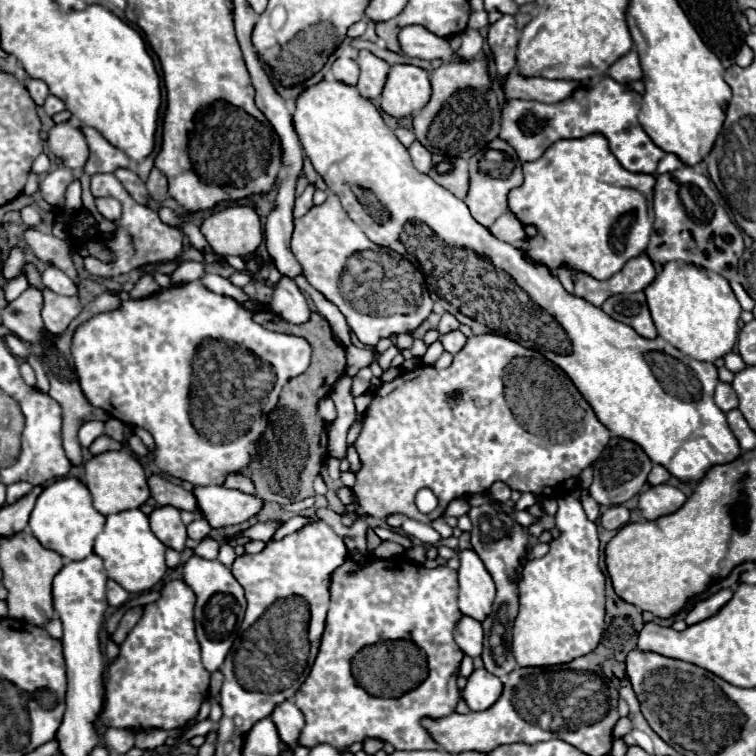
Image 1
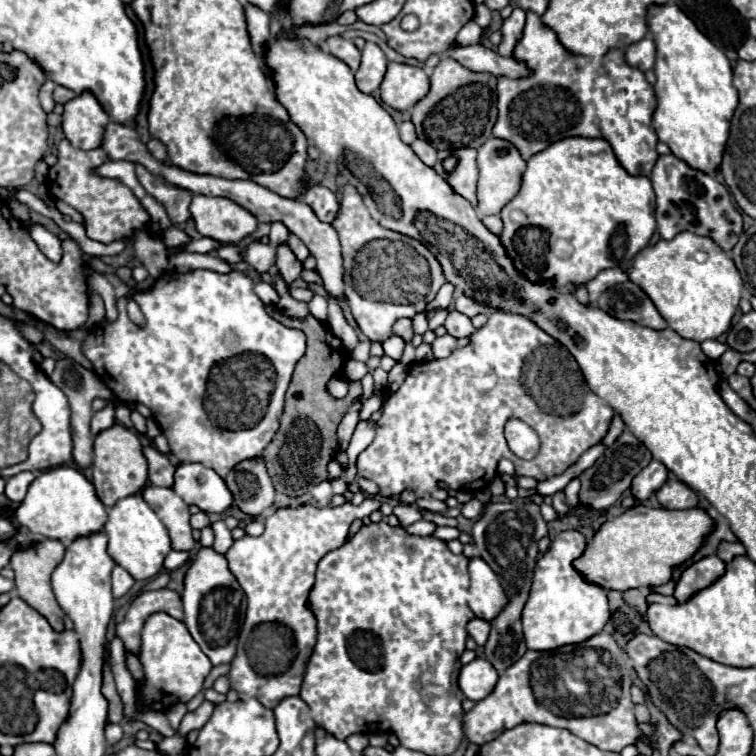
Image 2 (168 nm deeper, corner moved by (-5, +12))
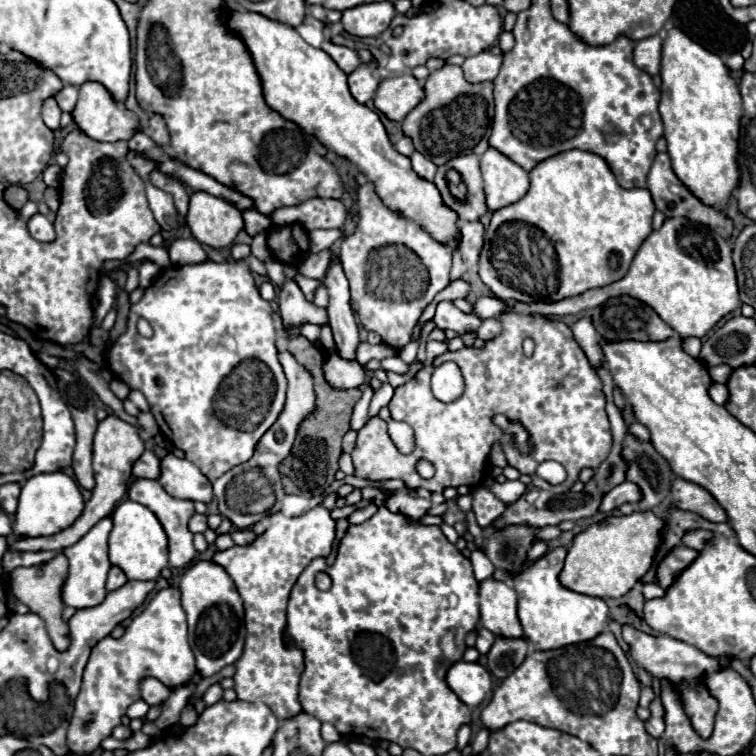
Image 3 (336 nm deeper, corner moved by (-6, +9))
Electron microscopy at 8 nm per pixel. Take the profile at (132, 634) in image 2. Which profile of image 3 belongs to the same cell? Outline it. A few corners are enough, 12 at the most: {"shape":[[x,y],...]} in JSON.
{"shape":[[158,591],[88,659],[68,727],[92,753],[140,699],[194,671],[180,591]]}

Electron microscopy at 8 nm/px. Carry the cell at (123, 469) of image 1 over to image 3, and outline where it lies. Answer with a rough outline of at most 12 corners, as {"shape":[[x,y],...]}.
{"shape":[[108,415],[94,435],[96,487],[76,523],[8,551],[64,551],[112,513],[144,453],[136,427]]}

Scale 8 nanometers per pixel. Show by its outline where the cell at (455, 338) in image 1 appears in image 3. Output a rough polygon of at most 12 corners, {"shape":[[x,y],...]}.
{"shape":[[450,301],[438,303],[434,321],[456,335],[476,331],[476,315],[462,313]]}

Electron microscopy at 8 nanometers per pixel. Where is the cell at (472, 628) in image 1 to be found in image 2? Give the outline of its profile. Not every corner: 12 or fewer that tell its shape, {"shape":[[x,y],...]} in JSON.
{"shape":[[475,618],[467,624],[479,646],[487,642],[489,622]]}

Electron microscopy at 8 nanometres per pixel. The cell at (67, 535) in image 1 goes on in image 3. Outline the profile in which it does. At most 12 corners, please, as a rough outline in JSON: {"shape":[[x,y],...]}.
{"shape":[[62,471],[22,485],[14,535],[68,529],[84,511],[78,483]]}

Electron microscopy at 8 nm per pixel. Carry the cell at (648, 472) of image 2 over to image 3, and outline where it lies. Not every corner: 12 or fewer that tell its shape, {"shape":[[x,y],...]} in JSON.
{"shape":[[624,481],[604,495],[600,511],[640,503],[640,487]]}

